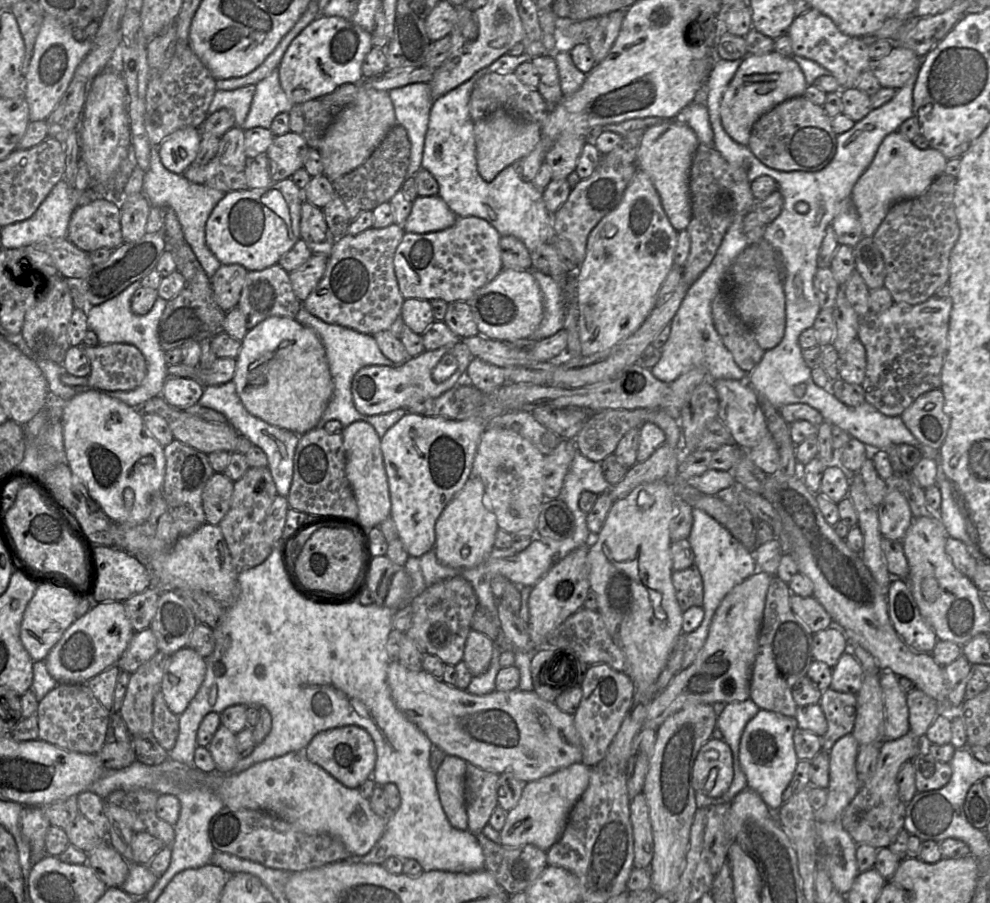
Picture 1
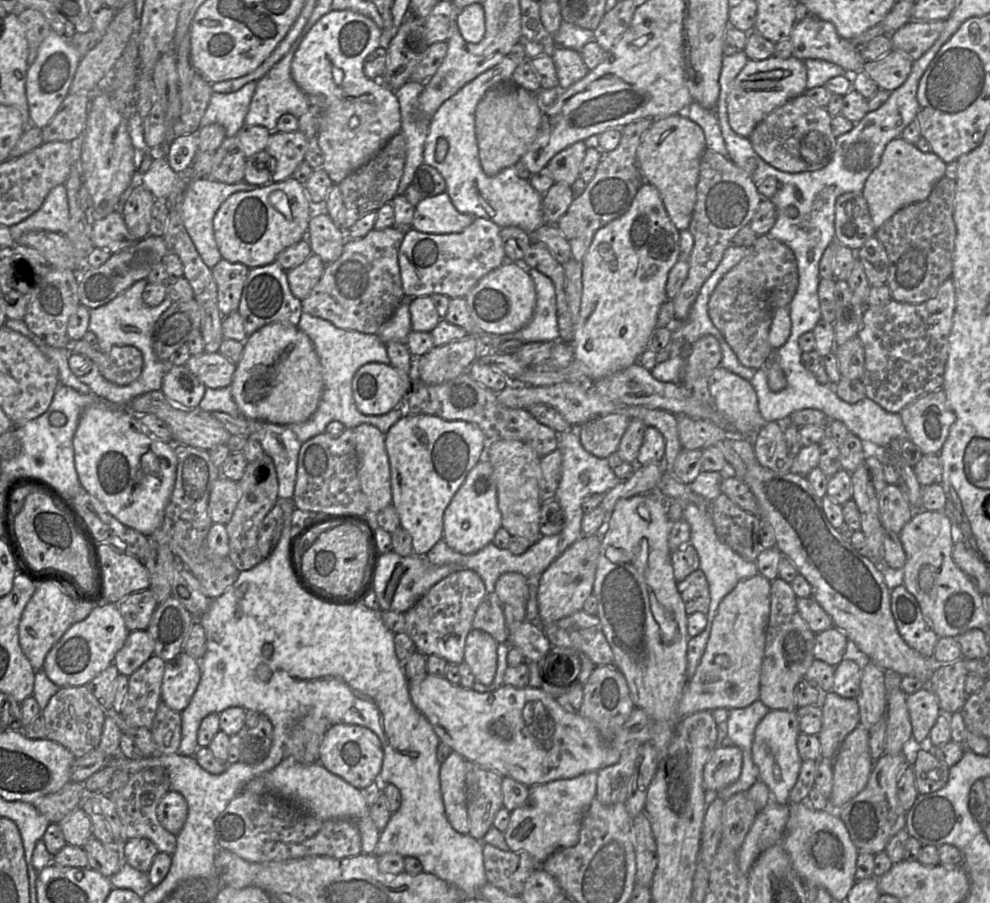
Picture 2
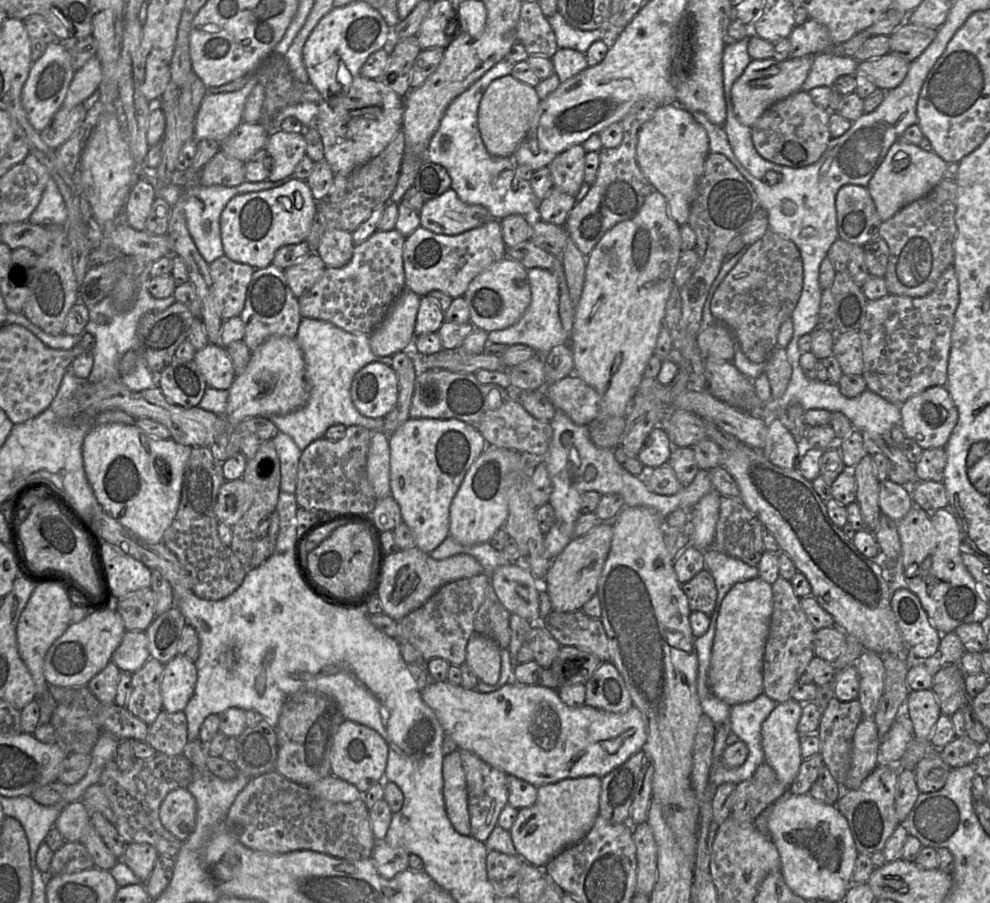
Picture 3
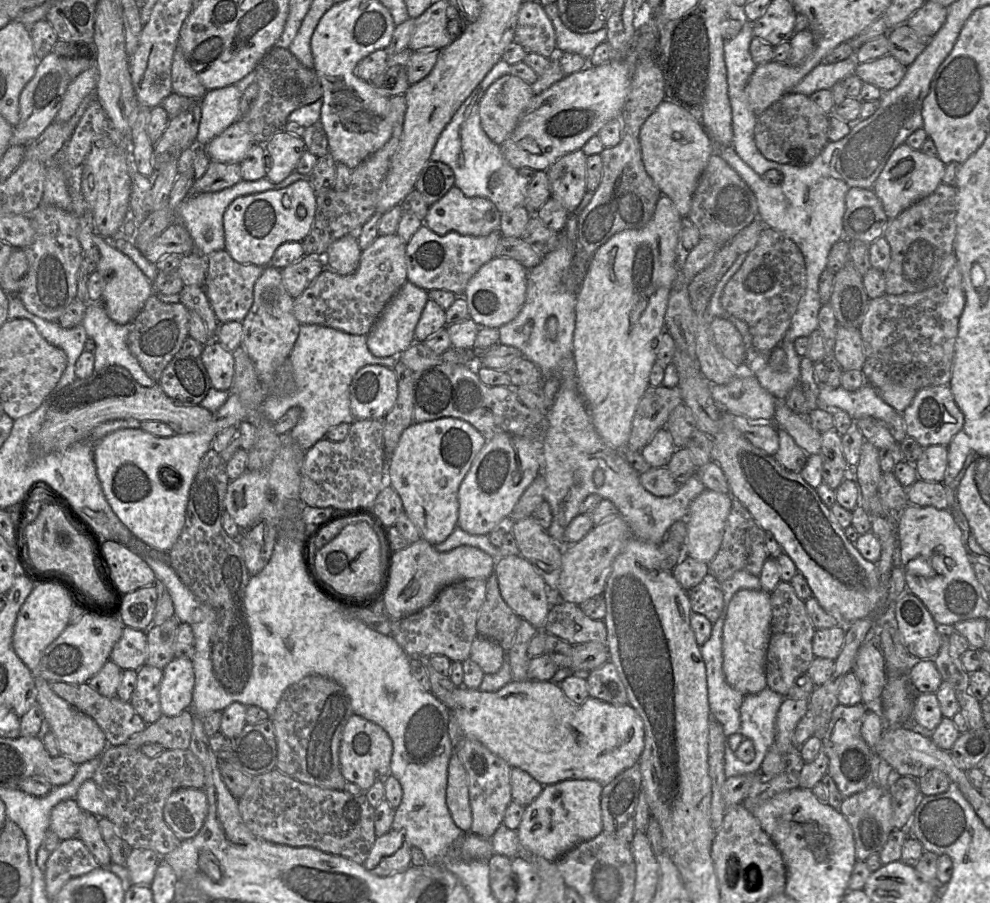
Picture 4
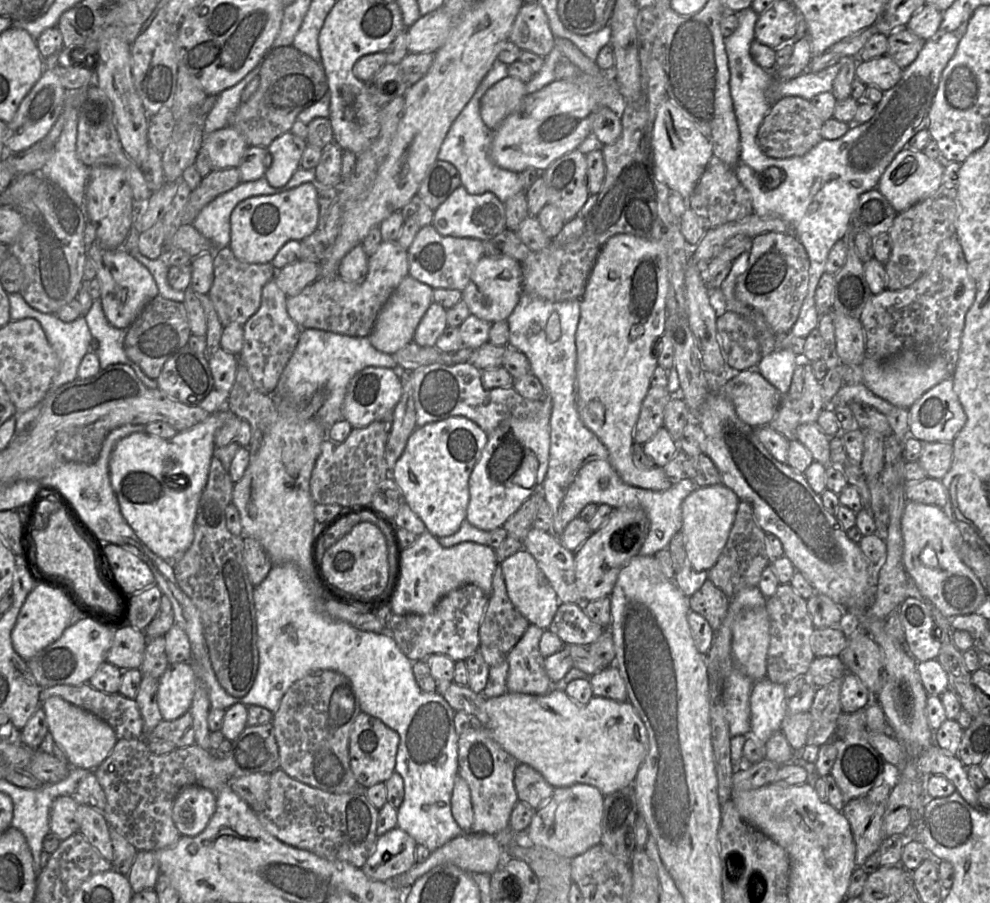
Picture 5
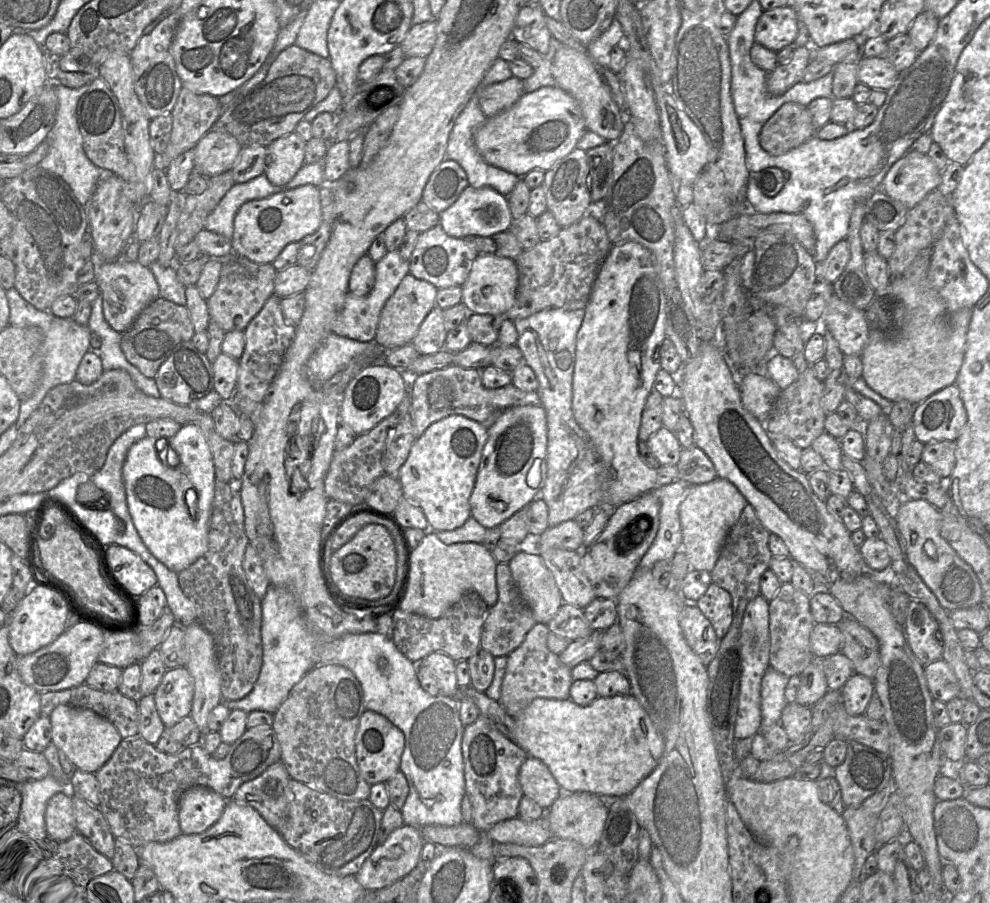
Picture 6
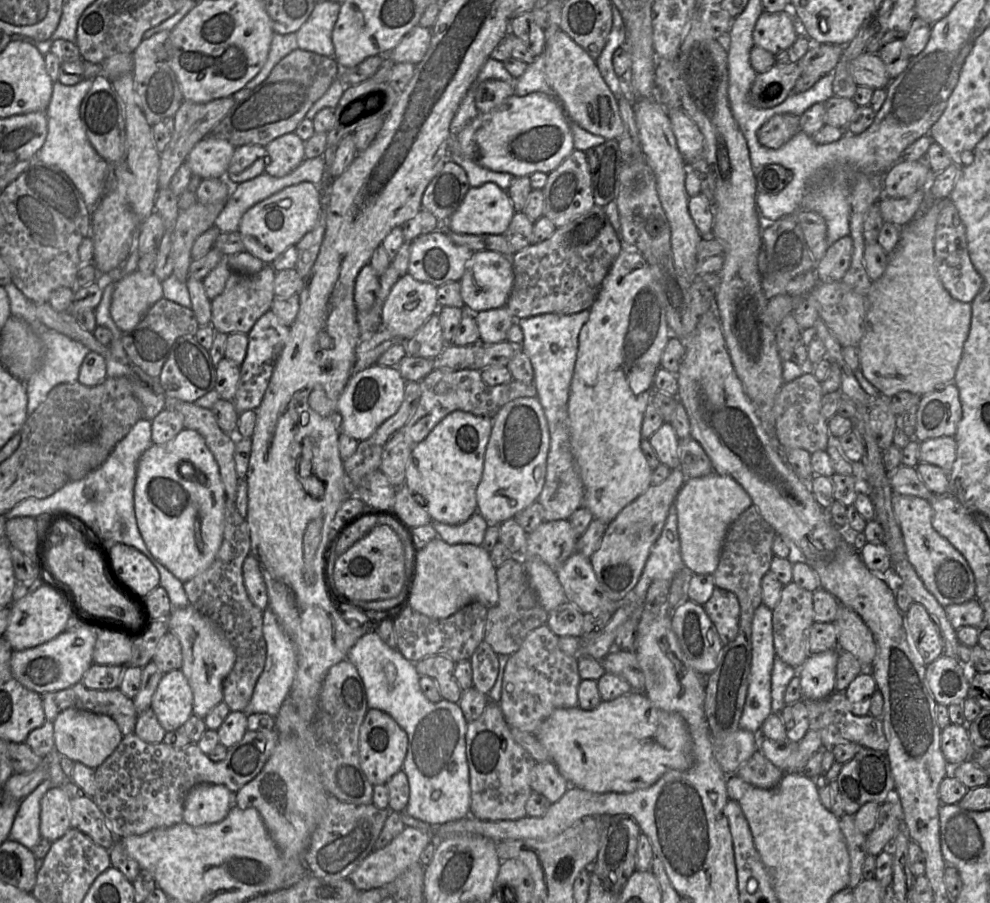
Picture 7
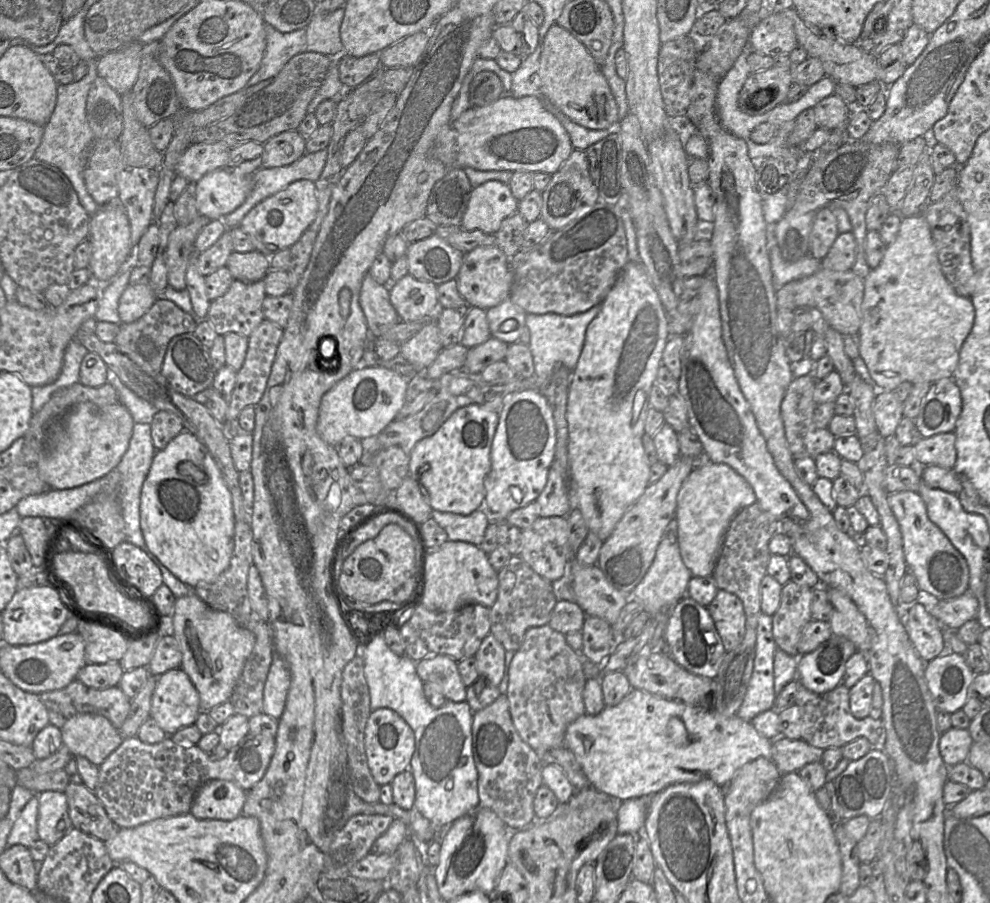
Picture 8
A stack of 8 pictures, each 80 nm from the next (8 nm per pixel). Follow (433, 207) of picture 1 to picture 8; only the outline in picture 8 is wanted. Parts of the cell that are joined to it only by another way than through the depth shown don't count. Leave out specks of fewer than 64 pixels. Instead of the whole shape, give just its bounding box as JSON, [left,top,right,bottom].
[460,181,519,234]

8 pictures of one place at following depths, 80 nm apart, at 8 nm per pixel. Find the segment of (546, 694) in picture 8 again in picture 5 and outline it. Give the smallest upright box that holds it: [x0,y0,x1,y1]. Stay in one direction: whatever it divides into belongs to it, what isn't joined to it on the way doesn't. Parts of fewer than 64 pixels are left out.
[506,624,559,695]

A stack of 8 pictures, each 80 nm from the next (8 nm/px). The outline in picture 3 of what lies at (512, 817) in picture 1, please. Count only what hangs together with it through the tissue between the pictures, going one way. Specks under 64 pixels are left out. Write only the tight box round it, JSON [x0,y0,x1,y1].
[509,776,601,868]

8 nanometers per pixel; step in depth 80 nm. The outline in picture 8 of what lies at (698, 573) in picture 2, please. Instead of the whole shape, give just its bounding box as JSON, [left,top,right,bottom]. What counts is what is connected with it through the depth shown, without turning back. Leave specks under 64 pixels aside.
[706,589,746,652]

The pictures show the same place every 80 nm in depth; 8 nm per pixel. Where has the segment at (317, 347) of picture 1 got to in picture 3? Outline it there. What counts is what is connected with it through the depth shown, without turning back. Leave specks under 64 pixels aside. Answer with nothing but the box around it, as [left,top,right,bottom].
[223,336,307,428]

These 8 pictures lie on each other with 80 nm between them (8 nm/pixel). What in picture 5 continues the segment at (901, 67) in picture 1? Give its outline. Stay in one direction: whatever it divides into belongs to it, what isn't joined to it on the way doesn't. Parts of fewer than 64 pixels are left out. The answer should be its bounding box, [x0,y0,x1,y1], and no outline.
[855,55,902,92]

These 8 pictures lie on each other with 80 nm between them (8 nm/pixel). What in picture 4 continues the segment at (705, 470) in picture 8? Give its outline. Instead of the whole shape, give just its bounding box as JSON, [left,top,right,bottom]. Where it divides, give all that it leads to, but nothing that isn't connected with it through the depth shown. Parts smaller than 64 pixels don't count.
[684,489,732,563]

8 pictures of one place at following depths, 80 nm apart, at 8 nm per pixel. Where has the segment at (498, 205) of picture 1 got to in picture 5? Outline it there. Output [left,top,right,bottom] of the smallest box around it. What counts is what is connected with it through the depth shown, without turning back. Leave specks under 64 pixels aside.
[438,59,525,203]

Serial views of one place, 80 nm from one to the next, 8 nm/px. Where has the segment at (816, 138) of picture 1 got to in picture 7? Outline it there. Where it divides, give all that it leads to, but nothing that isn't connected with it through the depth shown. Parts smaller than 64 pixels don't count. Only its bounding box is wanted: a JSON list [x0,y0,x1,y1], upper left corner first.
[757,113,800,149]

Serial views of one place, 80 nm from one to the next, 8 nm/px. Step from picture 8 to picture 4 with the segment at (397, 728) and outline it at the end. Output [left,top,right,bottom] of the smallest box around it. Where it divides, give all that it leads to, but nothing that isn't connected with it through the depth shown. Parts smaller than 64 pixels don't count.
[339,714,392,792]

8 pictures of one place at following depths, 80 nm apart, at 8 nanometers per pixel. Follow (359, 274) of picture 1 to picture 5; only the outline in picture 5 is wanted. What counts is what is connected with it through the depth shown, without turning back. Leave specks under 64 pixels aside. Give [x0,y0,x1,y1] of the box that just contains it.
[287,241,409,337]

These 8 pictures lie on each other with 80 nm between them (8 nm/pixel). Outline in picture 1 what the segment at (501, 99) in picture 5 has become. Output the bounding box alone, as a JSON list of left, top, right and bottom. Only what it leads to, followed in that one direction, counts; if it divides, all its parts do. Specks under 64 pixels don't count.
[474,110,542,182]

